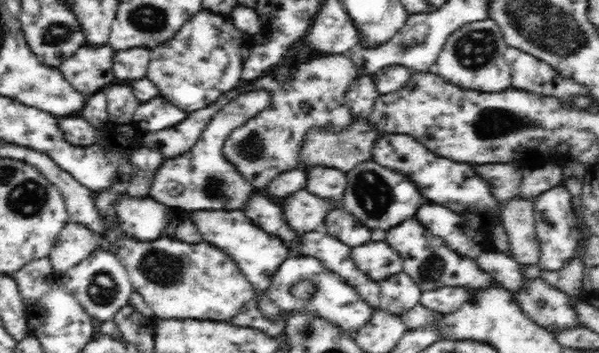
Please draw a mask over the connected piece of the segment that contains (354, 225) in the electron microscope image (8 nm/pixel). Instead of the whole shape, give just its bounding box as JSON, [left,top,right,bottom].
[325,211,372,247]

